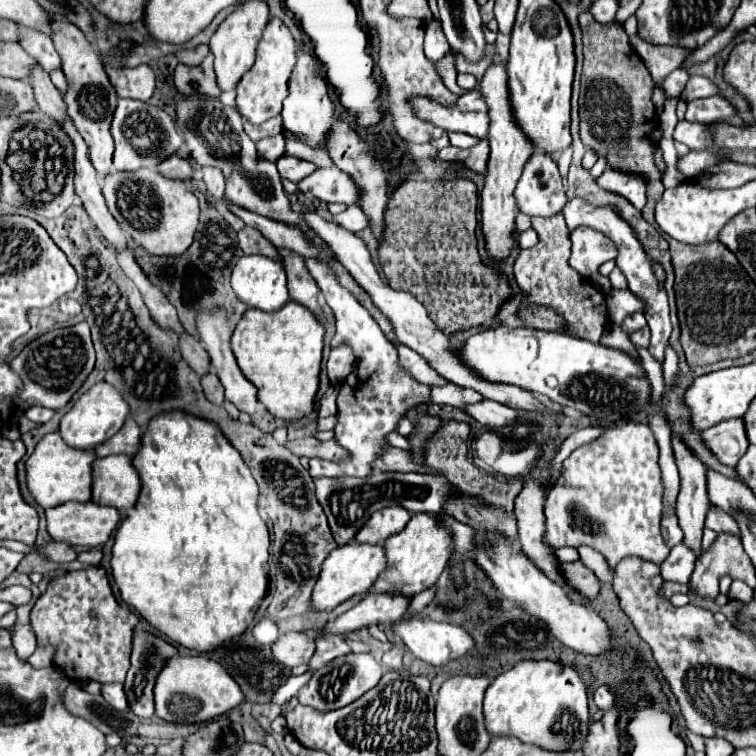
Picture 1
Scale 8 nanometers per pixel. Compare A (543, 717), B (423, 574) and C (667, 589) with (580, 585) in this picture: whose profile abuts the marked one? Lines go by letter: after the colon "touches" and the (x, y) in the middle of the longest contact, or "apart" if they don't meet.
A: apart
B: apart
C: apart

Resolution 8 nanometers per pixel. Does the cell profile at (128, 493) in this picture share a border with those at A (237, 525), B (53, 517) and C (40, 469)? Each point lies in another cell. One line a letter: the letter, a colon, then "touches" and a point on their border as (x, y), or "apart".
A: touches (140, 484)
B: touches (107, 506)
C: touches (91, 478)

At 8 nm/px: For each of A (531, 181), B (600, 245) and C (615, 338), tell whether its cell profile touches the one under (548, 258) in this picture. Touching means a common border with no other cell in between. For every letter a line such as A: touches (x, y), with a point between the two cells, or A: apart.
A: touches (547, 215)
B: touches (577, 270)
C: touches (603, 331)

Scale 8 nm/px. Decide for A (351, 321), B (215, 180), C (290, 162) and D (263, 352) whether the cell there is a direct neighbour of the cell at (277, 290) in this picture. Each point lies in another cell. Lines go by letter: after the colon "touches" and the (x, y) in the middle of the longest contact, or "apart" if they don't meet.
A: apart
B: apart
C: apart
D: touches (273, 311)

